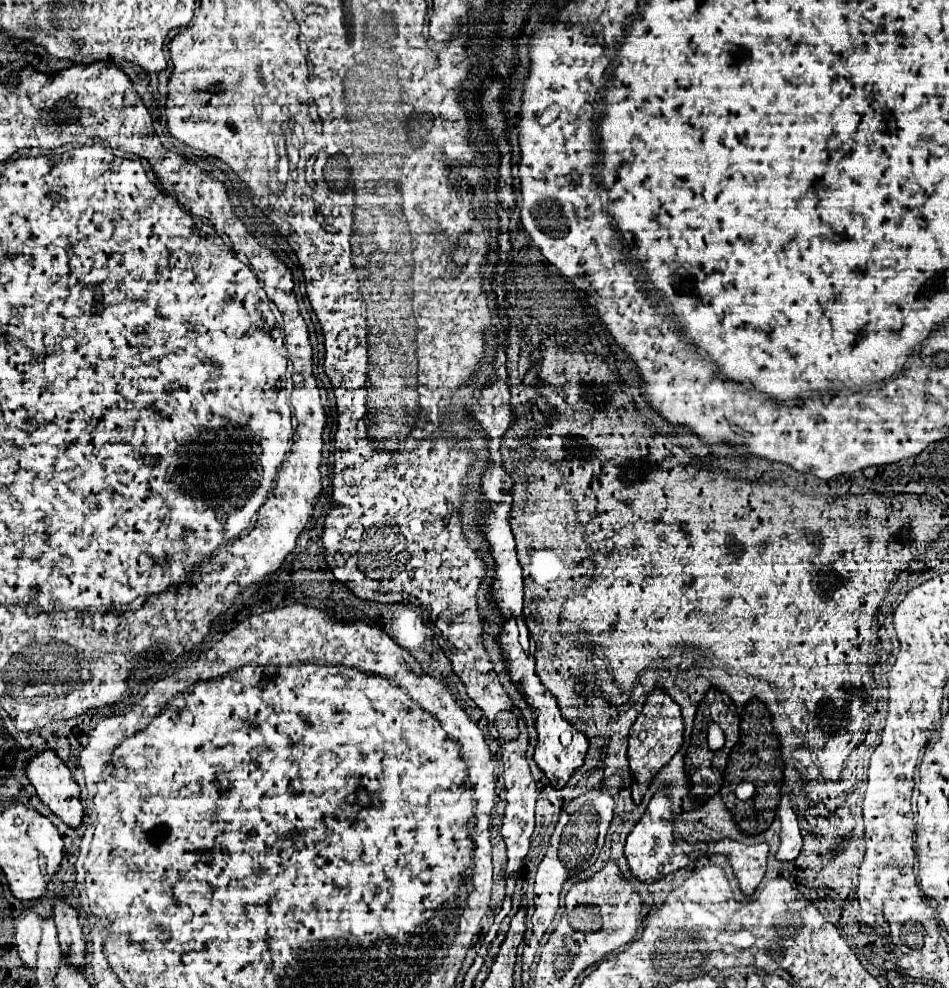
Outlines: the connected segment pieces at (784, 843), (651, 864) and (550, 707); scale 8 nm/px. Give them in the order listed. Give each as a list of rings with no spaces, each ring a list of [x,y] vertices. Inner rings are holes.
[[[791,793],[783,795],[779,803],[779,819],[781,819],[781,845],[775,857],[779,861],[793,861],[801,851],[801,833],[797,827],[797,815],[791,807]]]
[[[661,787],[651,797],[647,811],[637,821],[637,825],[633,827],[633,831],[629,833],[627,843],[625,843],[625,857],[629,861],[631,873],[637,879],[649,883],[649,881],[665,877],[667,873],[677,871],[683,865],[683,851],[691,853],[691,851],[695,851],[695,845],[699,845],[699,843],[687,843],[683,839],[677,839],[673,833],[673,823],[675,823],[675,819],[673,819],[667,787]]]
[[[541,703],[537,709],[537,747],[535,747],[535,761],[539,769],[549,777],[549,781],[555,787],[563,787],[573,771],[583,765],[583,759],[589,749],[589,741],[583,731],[579,731],[573,723],[569,723],[563,715],[557,703]]]

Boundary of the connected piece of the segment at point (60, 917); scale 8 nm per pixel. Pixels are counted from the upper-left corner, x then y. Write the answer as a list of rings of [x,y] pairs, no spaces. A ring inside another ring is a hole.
[[[55,897],[55,905],[53,905],[53,917],[55,917],[55,925],[59,931],[59,945],[61,951],[69,957],[71,965],[83,967],[85,965],[85,941],[83,941],[83,933],[77,921],[77,911],[63,899],[63,897]]]

